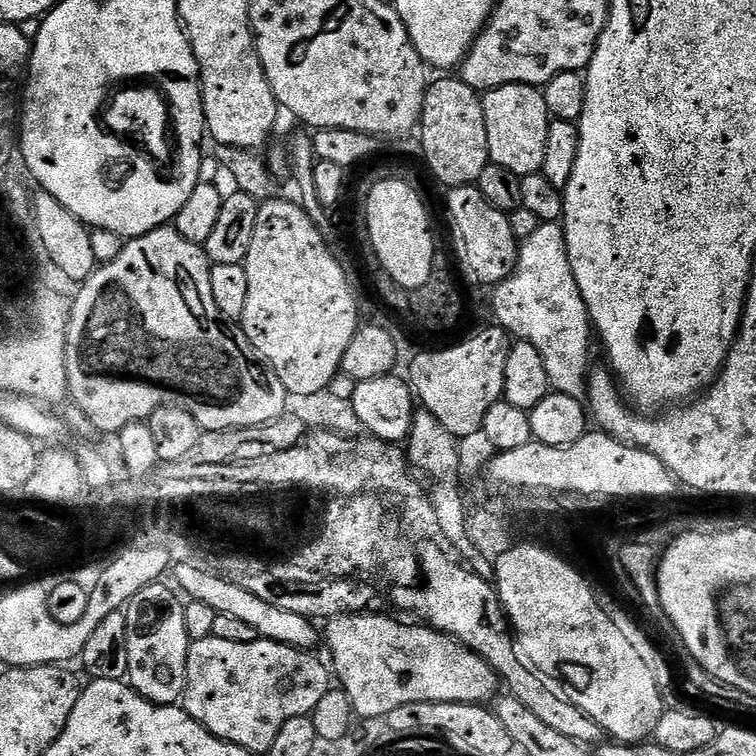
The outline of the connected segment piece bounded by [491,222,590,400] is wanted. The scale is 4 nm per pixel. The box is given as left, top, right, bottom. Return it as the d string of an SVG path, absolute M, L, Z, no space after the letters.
M541 222L538 226L538 230L534 230L534 234L530 234L530 238L526 238L519 245L516 253L516 264L513 266L511 272L508 273L507 278L505 278L501 284L495 285L495 287L491 289L491 292L492 312L496 315L495 323L503 328L504 331L508 333L509 337L530 342L530 346L534 346L534 350L538 350L538 354L542 354L542 362L546 365L546 374L548 375L548 383L551 391L568 394L570 398L580 400L588 391L588 374L590 371L590 363L588 364L588 332L590 336L590 321L588 319L588 307L584 305L584 299L578 290L578 282L574 278L574 270L568 261L563 227L561 227L559 223L546 224Z

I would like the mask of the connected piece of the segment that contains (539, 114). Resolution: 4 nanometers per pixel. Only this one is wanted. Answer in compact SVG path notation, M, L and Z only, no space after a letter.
M511 84L491 88L483 93L482 99L489 161L506 166L506 170L519 177L541 171L546 158L546 134L550 123L543 91L530 84Z

